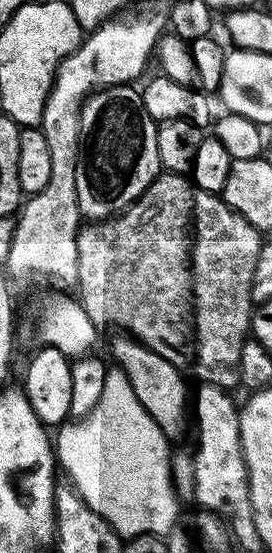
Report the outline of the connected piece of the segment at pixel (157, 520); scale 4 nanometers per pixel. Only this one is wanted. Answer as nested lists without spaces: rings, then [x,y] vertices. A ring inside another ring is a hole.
[[[119,369],[107,370],[103,392],[94,408],[83,419],[67,421],[57,428],[56,463],[66,470],[73,490],[100,518],[106,520],[119,536],[170,534],[180,516],[178,499],[170,484],[170,467],[166,464],[167,436],[154,423],[149,413],[137,400],[128,377]]]

